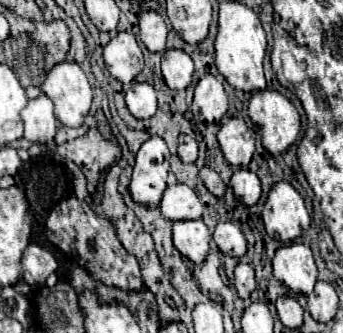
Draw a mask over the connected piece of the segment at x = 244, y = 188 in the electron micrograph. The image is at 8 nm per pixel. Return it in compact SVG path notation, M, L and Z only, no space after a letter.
M236 171L230 179L230 185L234 189L236 199L240 199L244 205L252 207L258 203L260 195L262 195L262 187L260 187L260 179L256 177L256 173L252 171Z

